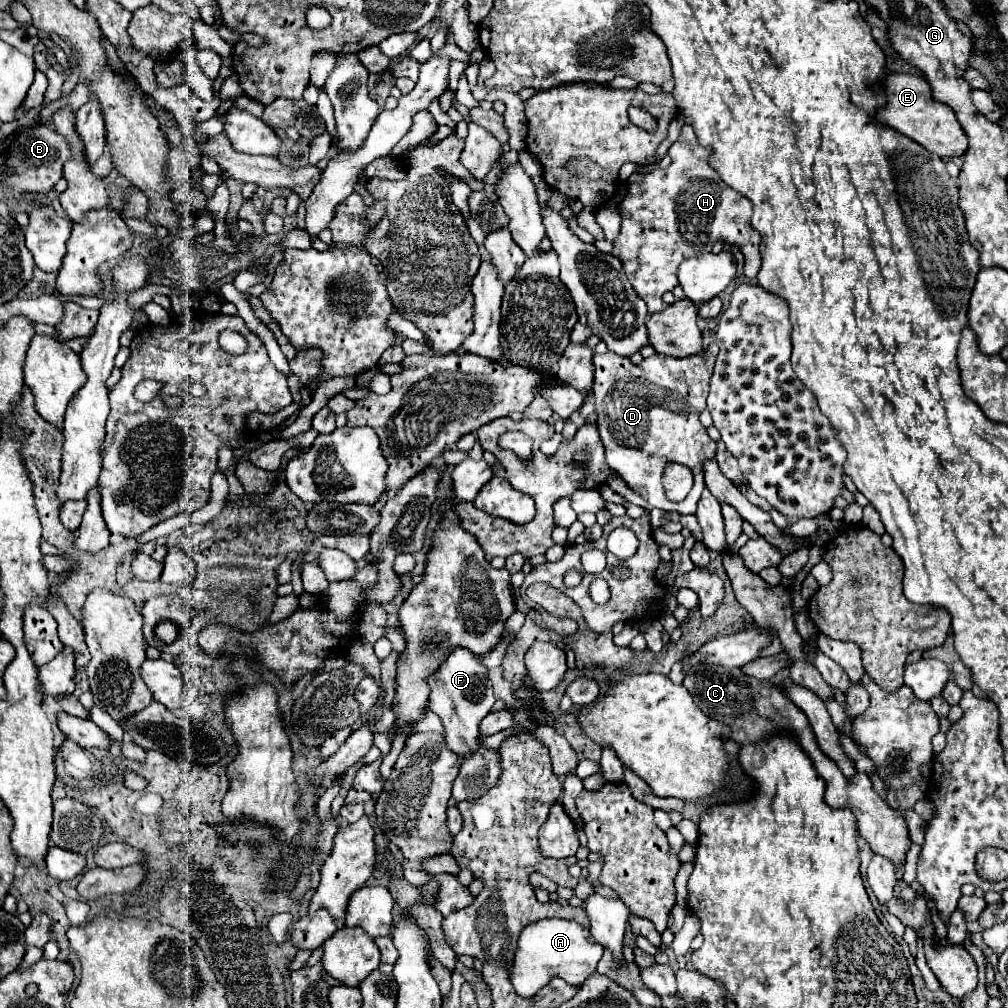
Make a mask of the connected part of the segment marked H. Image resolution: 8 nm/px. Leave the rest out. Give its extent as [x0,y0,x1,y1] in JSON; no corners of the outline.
[611,125,761,315]

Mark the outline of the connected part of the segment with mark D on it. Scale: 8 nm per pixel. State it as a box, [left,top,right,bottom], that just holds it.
[593,353,715,515]

